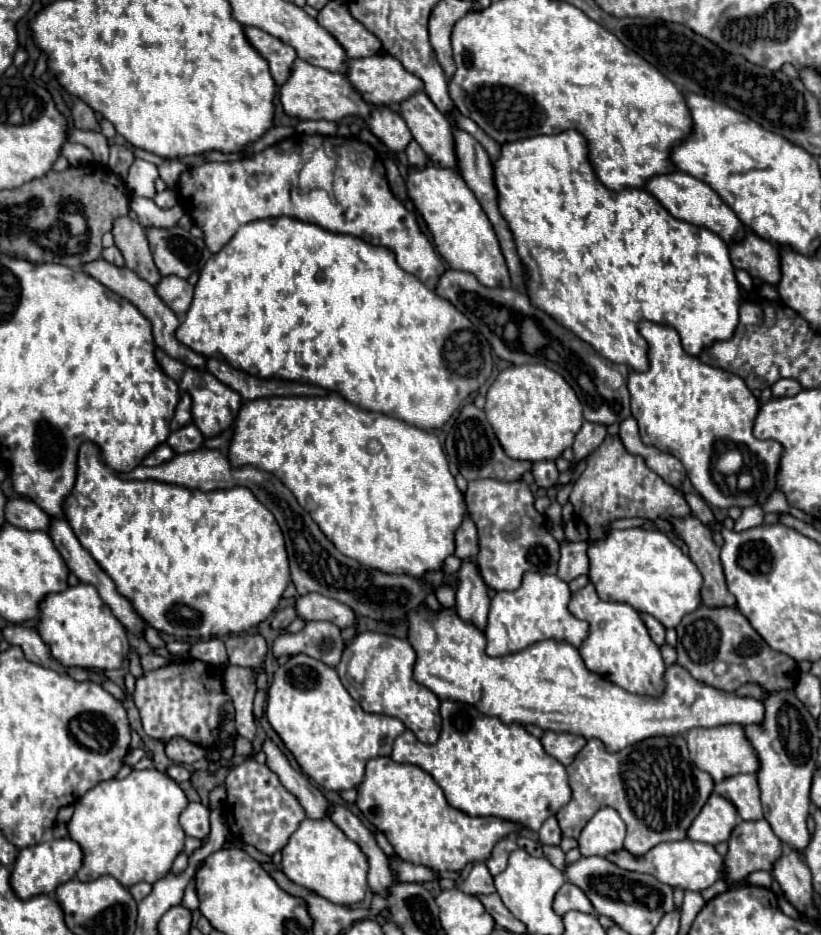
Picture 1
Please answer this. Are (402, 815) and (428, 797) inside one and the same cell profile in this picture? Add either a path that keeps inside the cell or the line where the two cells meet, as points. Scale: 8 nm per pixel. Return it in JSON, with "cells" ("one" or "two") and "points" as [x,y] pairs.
{"cells":"one","points":[[410,803]]}

